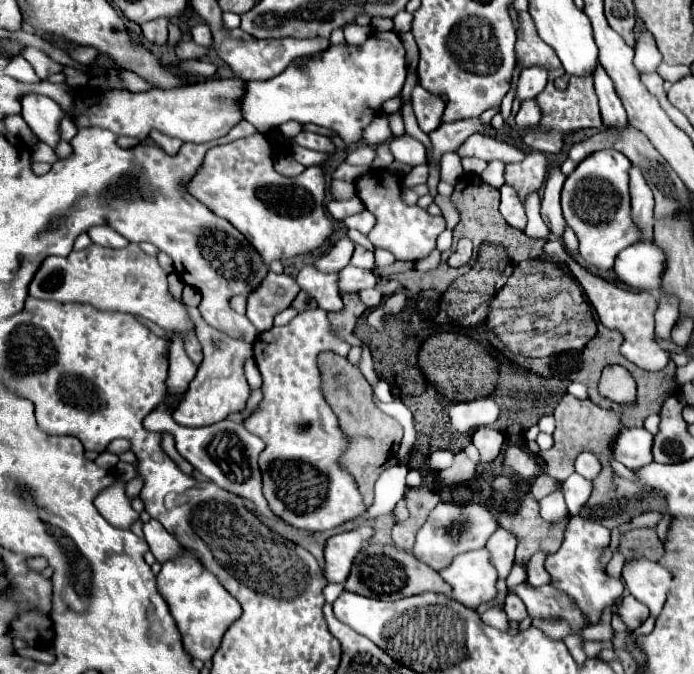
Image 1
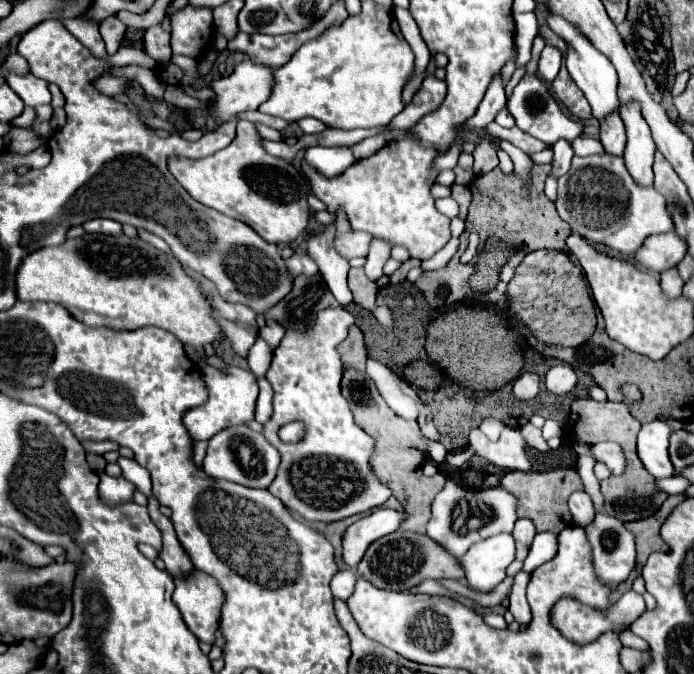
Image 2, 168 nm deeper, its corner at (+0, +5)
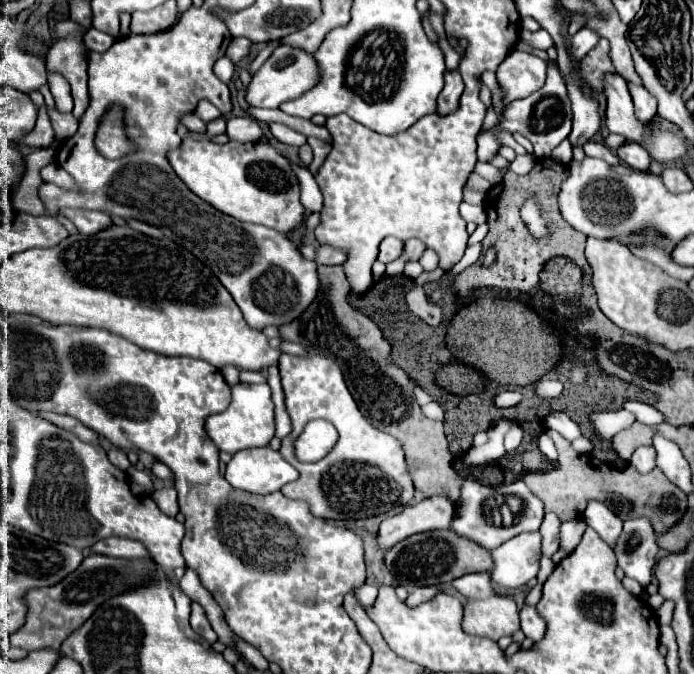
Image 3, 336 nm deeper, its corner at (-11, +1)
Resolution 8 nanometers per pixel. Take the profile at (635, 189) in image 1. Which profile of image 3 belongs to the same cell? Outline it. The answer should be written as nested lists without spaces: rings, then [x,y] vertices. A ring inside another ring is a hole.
[[[627,82],[627,86],[629,86],[631,98],[635,102],[635,116],[641,122],[649,122],[657,114],[657,100],[655,100],[655,96],[651,96],[647,92],[647,88],[643,88],[643,86],[635,86],[631,82]]]

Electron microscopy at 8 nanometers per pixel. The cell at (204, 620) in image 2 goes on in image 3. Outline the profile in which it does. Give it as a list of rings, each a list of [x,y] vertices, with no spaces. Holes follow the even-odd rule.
[[[191,602],[191,628],[201,636],[205,638],[209,644],[217,642],[217,634],[213,632],[203,608],[197,604],[197,602]]]

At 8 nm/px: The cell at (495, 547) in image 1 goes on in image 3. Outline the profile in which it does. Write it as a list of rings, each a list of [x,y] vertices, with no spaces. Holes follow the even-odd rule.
[[[553,512],[545,514],[545,520],[541,524],[543,534],[543,556],[553,556],[559,550],[559,528],[561,520]]]

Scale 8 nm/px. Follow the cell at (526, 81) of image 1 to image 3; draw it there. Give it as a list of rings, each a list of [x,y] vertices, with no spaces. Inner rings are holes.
[[[581,28],[575,36],[571,36],[569,40],[569,50],[571,50],[571,56],[575,60],[581,60],[591,48],[595,48],[599,42],[599,34],[593,32],[591,28]]]

